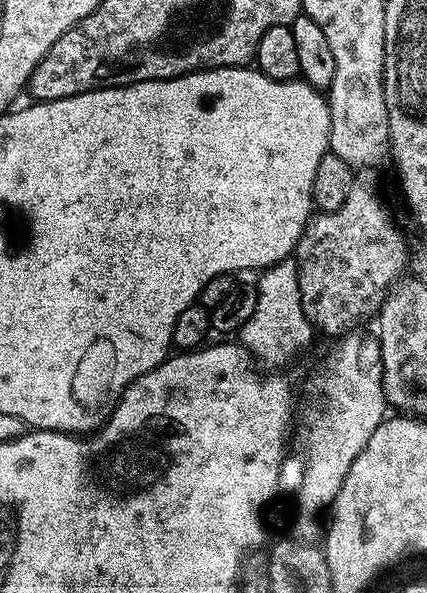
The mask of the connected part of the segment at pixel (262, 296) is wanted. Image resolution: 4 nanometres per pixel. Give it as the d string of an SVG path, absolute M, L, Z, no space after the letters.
M287 258L276 262L259 276L262 277L256 280L256 308L240 329L240 343L250 351L255 361L262 363L263 360L270 367L267 369L282 370L289 360L296 359L313 342L316 330L308 322L300 302L297 260Z

